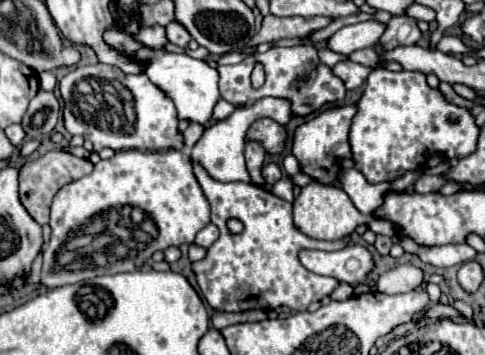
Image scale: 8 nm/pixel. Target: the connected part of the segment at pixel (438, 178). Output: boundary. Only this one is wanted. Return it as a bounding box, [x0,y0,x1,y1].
[414,173,446,193]

